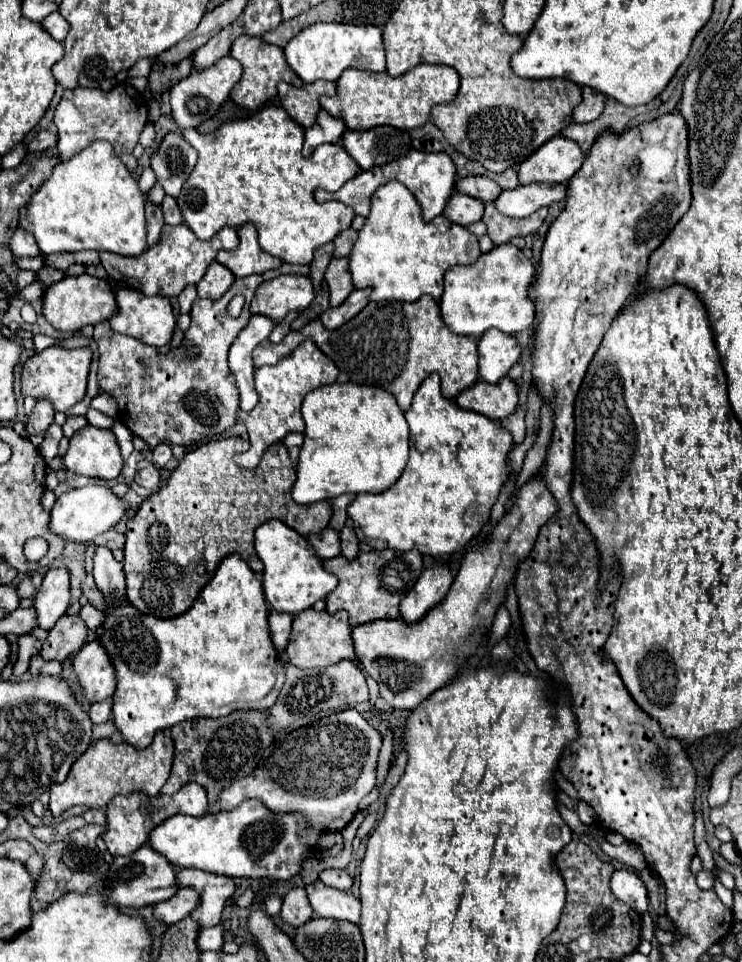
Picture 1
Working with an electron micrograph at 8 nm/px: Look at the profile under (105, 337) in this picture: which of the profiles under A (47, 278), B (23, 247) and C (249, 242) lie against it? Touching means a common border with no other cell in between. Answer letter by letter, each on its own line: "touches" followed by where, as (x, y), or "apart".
A: apart
B: apart
C: touches (250, 276)

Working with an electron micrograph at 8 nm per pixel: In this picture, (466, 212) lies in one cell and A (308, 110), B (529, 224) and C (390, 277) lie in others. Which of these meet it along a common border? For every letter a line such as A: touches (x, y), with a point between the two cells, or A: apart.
A: apart
B: touches (483, 211)
C: touches (452, 221)

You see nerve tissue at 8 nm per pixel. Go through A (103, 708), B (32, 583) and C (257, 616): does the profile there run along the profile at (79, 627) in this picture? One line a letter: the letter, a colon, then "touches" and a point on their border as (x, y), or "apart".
A: apart
B: apart
C: touches (78, 649)

